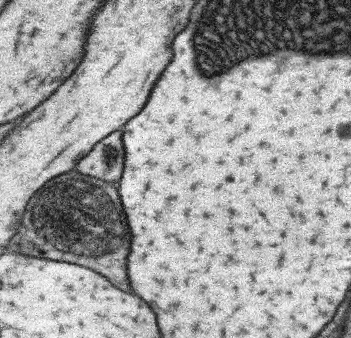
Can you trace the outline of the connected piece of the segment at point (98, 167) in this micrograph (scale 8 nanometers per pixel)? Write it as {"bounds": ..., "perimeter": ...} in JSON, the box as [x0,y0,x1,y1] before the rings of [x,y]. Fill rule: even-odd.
{"bounds":[76,130,124,184],"perimeter":[[[116,130],[82,158],[76,170],[114,184],[124,172],[124,150],[123,130]]]}

